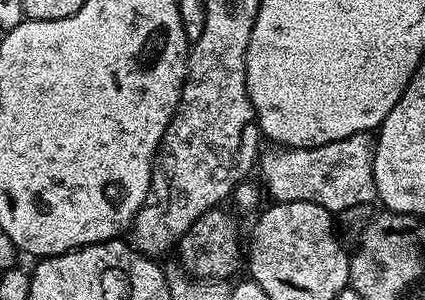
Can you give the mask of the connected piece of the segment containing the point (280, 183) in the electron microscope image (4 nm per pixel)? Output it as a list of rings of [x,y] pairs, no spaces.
[[[368,132],[351,134],[314,148],[273,146],[270,149],[261,160],[261,176],[274,201],[306,200],[334,214],[344,214],[377,200],[375,140]]]

